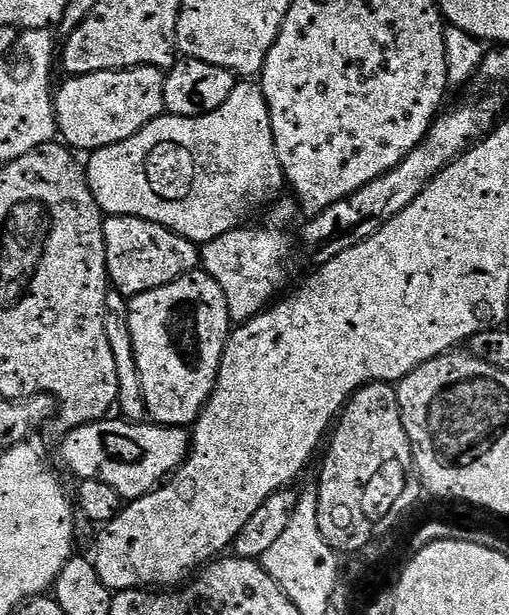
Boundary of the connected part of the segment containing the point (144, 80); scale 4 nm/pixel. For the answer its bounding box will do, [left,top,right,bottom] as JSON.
[54,67,167,153]

